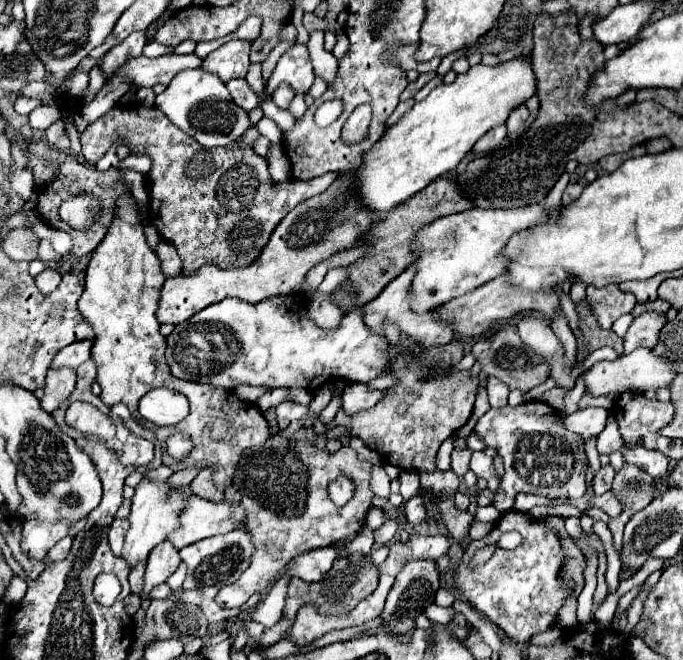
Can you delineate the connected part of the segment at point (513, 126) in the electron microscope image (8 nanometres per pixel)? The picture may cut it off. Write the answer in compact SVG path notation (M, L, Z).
M525 105L517 107L517 109L509 115L509 119L507 119L507 137L517 137L517 135L521 135L527 117L529 117L527 107L525 107Z

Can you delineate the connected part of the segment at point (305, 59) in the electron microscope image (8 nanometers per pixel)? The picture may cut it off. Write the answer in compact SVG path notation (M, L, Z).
M293 45L281 55L275 71L267 81L267 93L273 93L281 83L287 83L297 95L307 93L313 85L313 67L305 45Z

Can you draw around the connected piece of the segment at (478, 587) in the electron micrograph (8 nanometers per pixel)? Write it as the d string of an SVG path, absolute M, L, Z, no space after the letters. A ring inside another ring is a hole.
M511 509L503 513L503 517L495 523L493 531L487 537L471 541L465 547L463 563L455 573L455 587L461 591L465 601L469 601L479 613L501 627L515 643L529 643L531 635L541 633L551 623L555 623L561 601L569 593L569 587L559 579L561 561L563 553L557 537L529 513ZM505 531L519 531L523 535L523 543L511 551L501 549L497 543ZM487 545L495 545L495 553L491 555L491 559L485 565L471 567L475 549Z

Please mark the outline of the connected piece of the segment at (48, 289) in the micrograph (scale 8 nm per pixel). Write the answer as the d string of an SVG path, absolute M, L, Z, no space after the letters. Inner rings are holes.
M45 269L39 277L35 277L35 283L43 295L51 295L57 289L57 285L61 283L61 273L57 273L53 269Z

